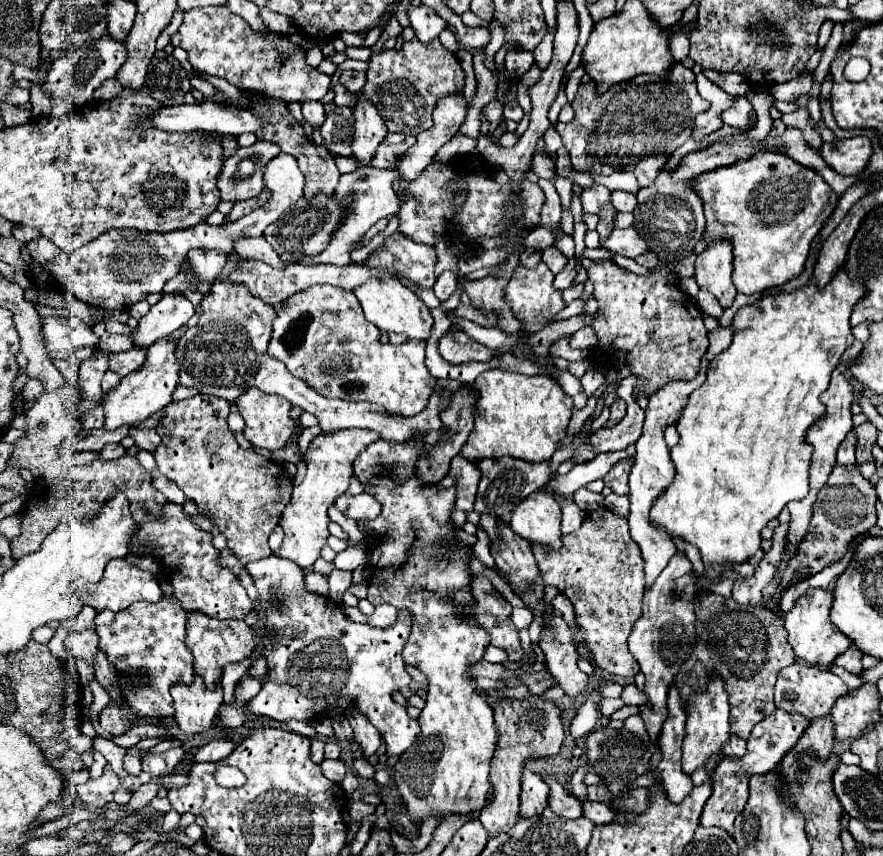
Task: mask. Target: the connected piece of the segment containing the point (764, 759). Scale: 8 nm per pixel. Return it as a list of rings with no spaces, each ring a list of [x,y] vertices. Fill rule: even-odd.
[[[778,708],[772,714],[768,714],[768,718],[758,722],[748,738],[748,754],[742,760],[722,758],[722,762],[712,772],[712,796],[708,798],[708,802],[704,806],[700,824],[706,828],[720,826],[728,834],[732,834],[734,818],[742,812],[742,808],[748,800],[748,780],[756,774],[770,772],[780,762],[780,758],[798,742],[798,738],[804,736],[804,730],[808,728],[808,724],[812,724],[812,722],[808,722],[808,718],[796,718],[796,714],[788,714]]]

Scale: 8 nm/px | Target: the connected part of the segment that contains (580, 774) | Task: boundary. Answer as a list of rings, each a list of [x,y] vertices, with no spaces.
[[[586,762],[586,764],[582,764],[582,766],[576,768],[576,772],[572,774],[572,780],[570,780],[570,784],[572,784],[572,794],[574,794],[576,798],[580,798],[580,800],[586,800],[586,798],[588,798],[586,784],[582,782],[582,780],[584,780],[584,774],[588,774],[588,772],[590,772],[590,764]]]

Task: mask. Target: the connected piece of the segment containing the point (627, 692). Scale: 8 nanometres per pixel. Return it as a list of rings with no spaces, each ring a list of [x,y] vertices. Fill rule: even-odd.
[[[629,684],[623,688],[621,699],[627,706],[640,706],[647,702],[646,695],[634,684]]]

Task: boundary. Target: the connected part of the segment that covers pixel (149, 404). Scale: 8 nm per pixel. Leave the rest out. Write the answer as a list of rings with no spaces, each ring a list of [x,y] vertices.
[[[164,338],[160,342],[154,342],[148,348],[148,360],[140,370],[134,370],[132,374],[124,376],[116,388],[104,394],[104,430],[116,430],[120,426],[134,426],[142,424],[148,416],[162,410],[170,400],[172,392],[178,386],[178,362],[174,358],[176,342]]]

